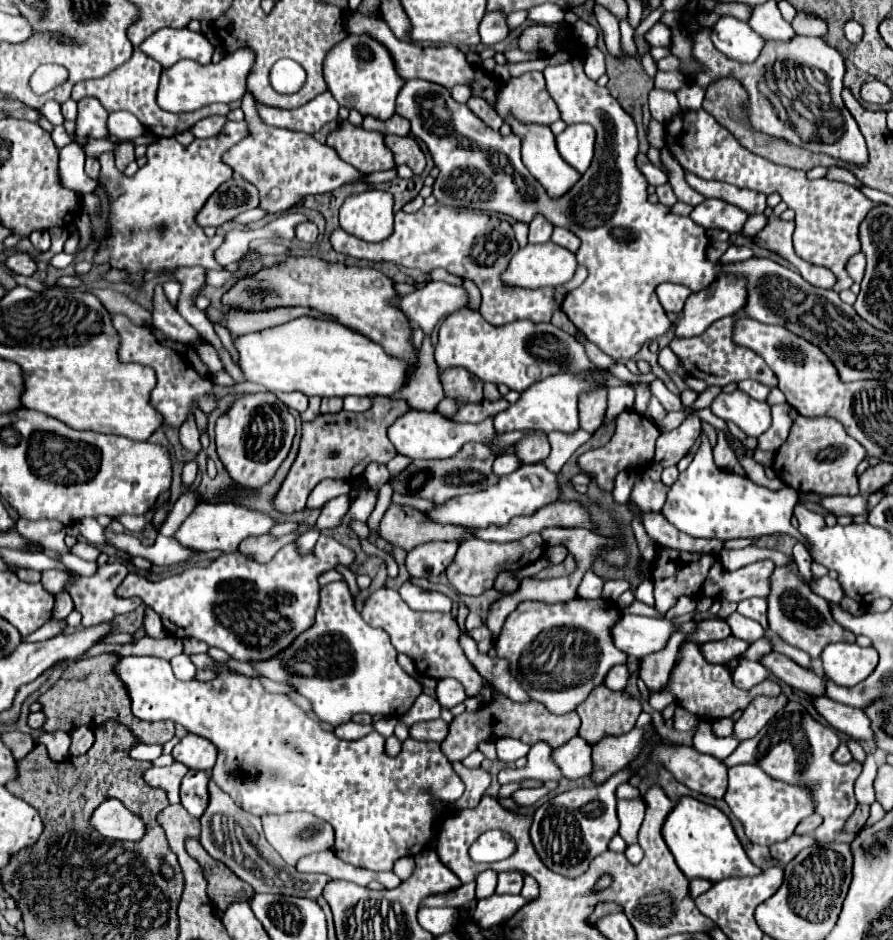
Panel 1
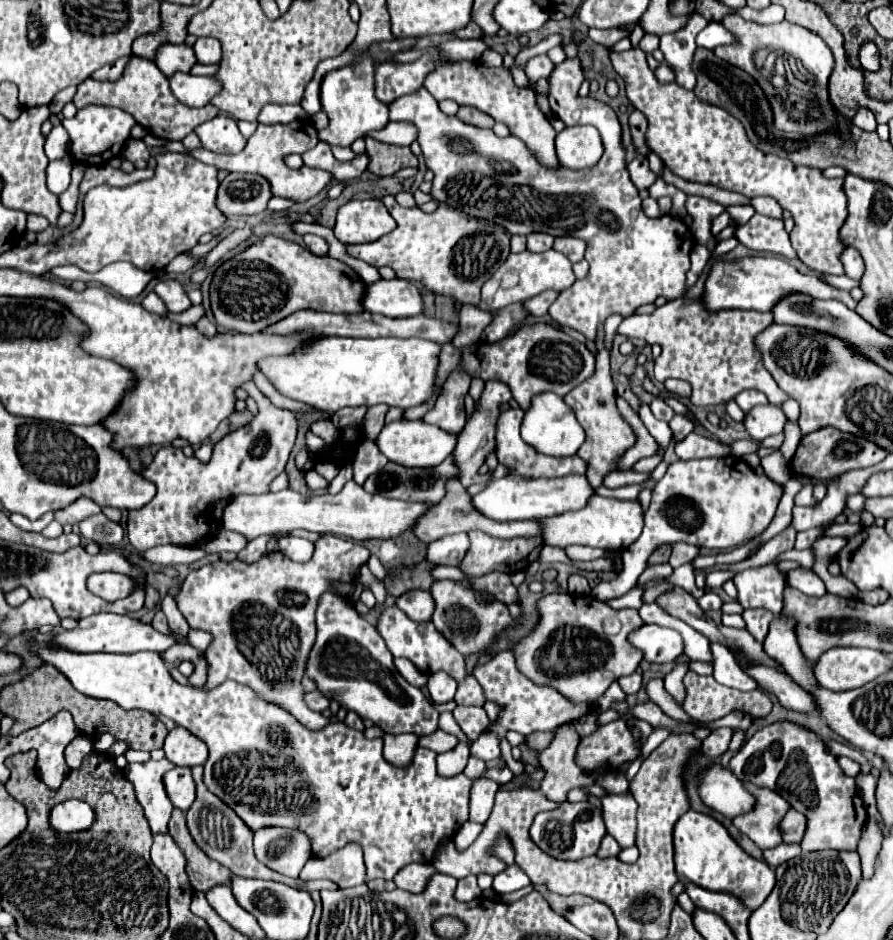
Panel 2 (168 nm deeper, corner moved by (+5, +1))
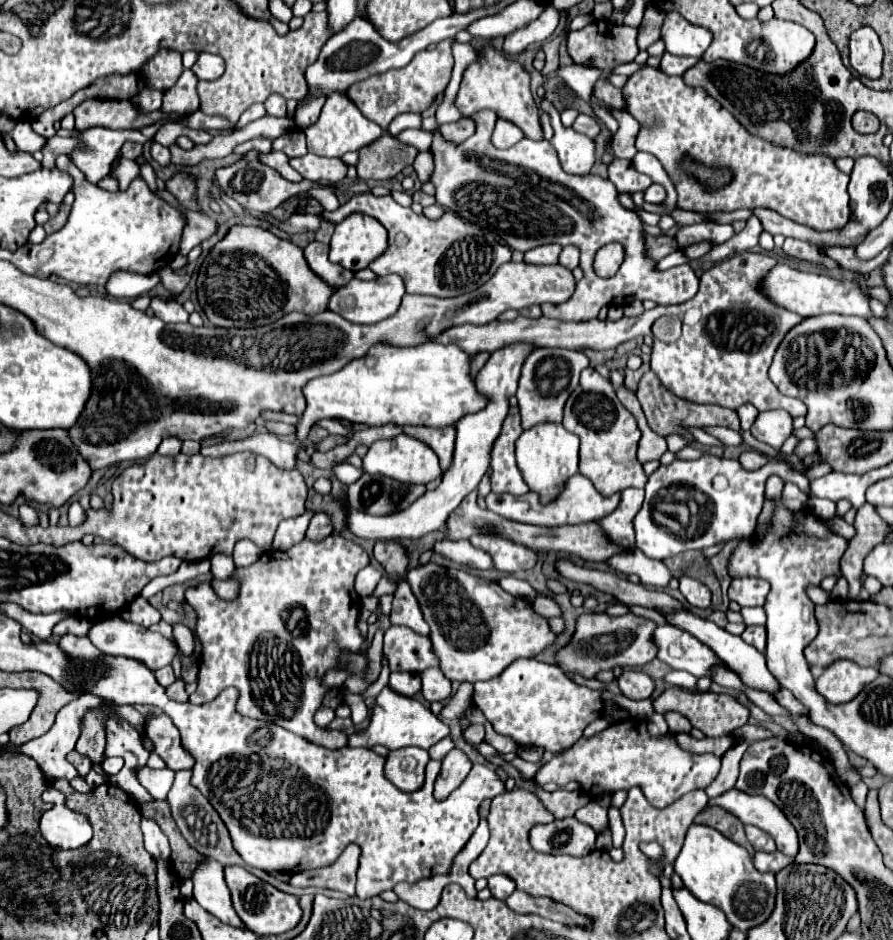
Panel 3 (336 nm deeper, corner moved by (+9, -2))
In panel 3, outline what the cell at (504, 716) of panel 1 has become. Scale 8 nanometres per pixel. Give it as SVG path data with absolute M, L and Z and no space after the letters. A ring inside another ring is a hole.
M453 749L443 759L443 781L435 781L435 799L445 799L453 789L457 789L473 763L461 749Z

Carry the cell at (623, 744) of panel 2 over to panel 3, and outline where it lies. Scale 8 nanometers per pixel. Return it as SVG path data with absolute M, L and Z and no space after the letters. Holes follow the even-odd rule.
M627 717L623 721L611 723L607 729L603 729L601 733L589 739L579 739L569 751L545 763L537 771L535 781L539 785L557 783L559 787L567 785L569 781L577 781L591 799L599 797L605 791L607 793L615 793L619 789L627 791L639 785L647 801L661 809L693 789L699 787L705 789L711 783L711 779L715 779L715 773L719 773L717 755L713 753L691 755L675 743L671 733L661 737L651 737L647 733L645 719Z

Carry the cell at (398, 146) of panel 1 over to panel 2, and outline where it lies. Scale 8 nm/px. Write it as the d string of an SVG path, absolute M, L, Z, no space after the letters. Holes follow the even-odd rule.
M369 136L365 138L365 144L367 144L365 152L369 156L367 170L373 172L375 176L393 176L401 168L417 166L417 158L411 152L411 148L383 144L383 142L377 142Z

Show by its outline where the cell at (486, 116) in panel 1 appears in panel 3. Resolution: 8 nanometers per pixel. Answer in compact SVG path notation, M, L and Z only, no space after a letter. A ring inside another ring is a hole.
M463 117L463 119L455 121L455 123L445 123L439 129L443 131L443 137L459 143L459 141L463 141L463 139L467 139L467 137L471 137L475 133L475 121L469 119L469 117Z

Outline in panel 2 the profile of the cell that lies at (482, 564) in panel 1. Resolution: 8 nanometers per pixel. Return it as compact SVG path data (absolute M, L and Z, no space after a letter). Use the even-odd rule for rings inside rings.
M473 530L469 538L471 550L461 562L461 570L469 576L483 576L493 570L515 574L519 570L525 570L531 562L539 560L543 548L543 540L537 538L499 540L479 530Z

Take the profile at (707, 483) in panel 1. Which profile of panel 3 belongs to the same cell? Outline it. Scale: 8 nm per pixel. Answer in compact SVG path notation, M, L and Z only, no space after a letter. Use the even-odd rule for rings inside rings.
M703 455L695 461L661 465L645 485L645 501L633 519L637 549L651 559L669 559L685 551L699 551L755 535L757 517L765 501L765 479L771 465L747 471L739 461Z

